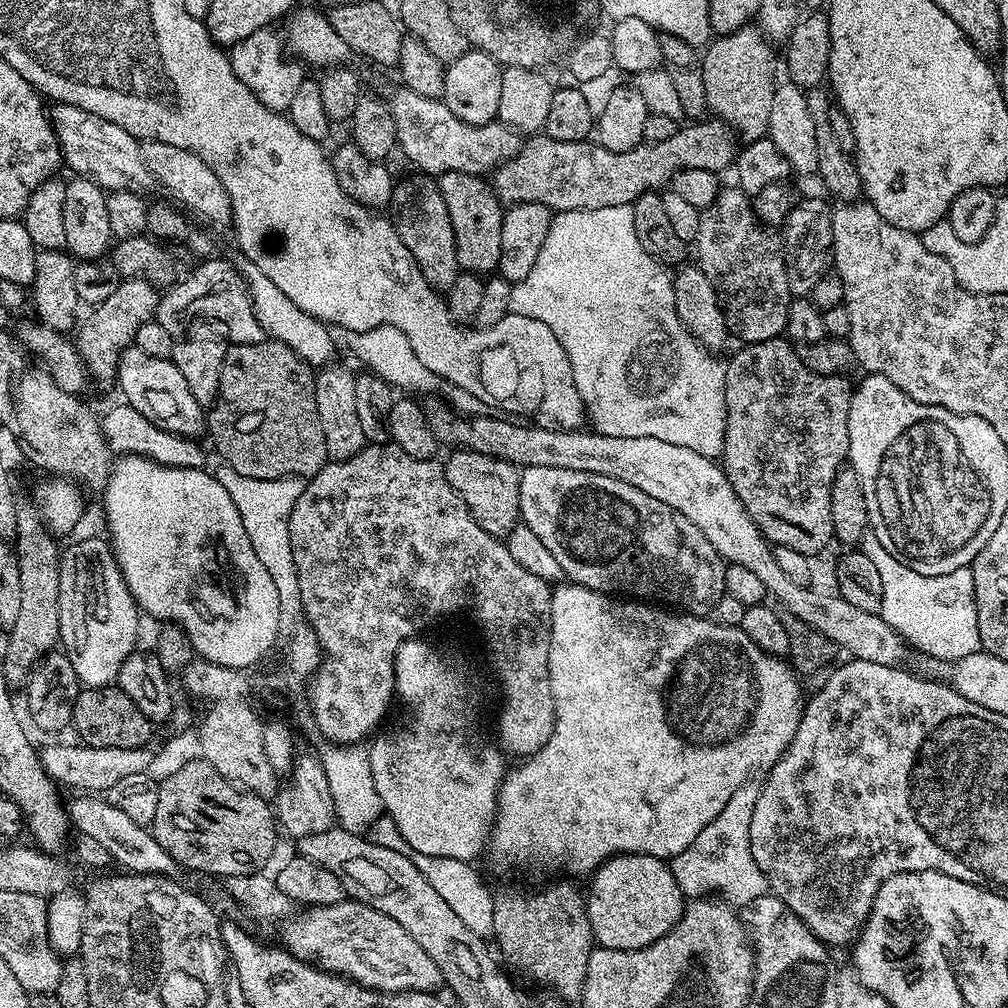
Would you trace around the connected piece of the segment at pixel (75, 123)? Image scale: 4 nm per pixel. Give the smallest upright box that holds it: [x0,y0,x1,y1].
[50,103,154,194]

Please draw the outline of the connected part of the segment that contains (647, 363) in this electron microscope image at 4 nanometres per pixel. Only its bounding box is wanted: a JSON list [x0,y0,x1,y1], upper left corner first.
[510,204,725,458]

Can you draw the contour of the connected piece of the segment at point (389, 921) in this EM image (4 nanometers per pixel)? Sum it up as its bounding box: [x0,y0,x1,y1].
[280,898,442,993]

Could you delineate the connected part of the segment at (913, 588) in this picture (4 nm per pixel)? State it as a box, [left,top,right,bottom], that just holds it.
[862,534,981,662]

